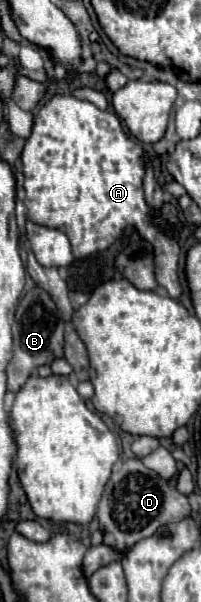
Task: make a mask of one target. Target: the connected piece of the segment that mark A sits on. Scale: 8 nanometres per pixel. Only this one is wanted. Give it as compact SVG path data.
M56 94L46 102L34 120L30 138L22 150L22 174L24 174L24 204L28 208L28 220L62 230L72 244L76 258L86 258L94 252L110 248L126 226L134 226L144 240L154 246L156 278L170 298L180 300L182 286L178 280L178 254L180 248L172 236L164 236L160 228L148 224L148 206L144 204L142 180L146 174L148 154L138 140L132 140L122 130L122 122L114 112L102 112L88 100L78 100L72 94Z

